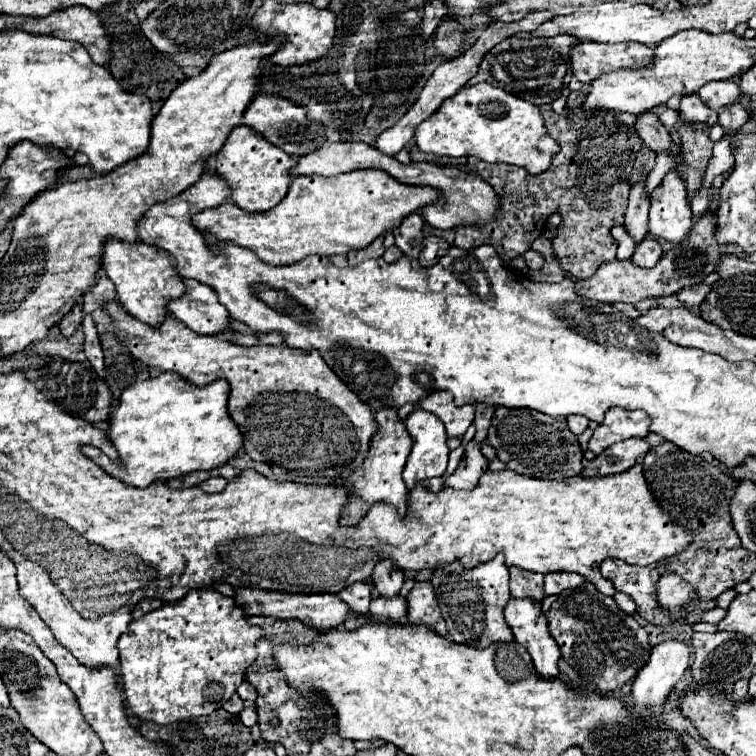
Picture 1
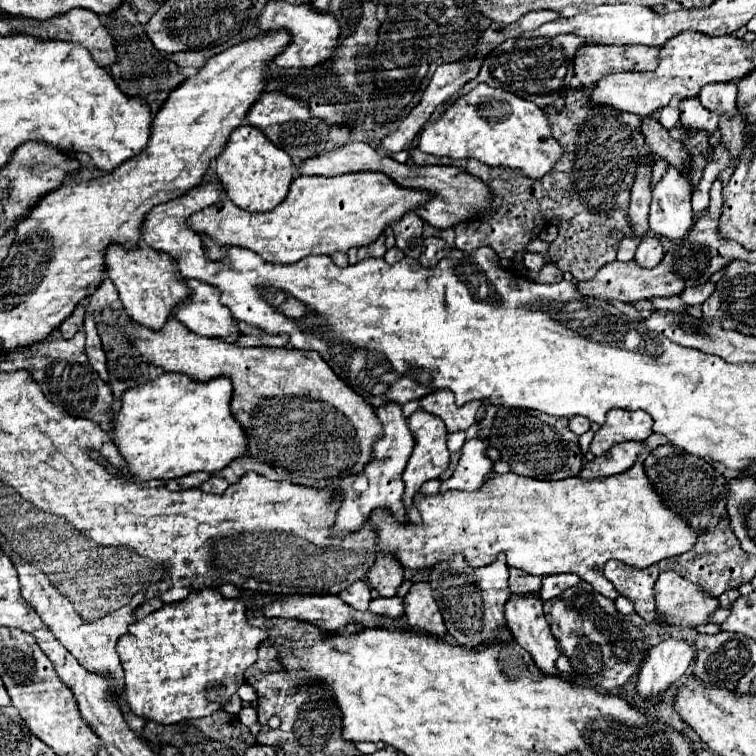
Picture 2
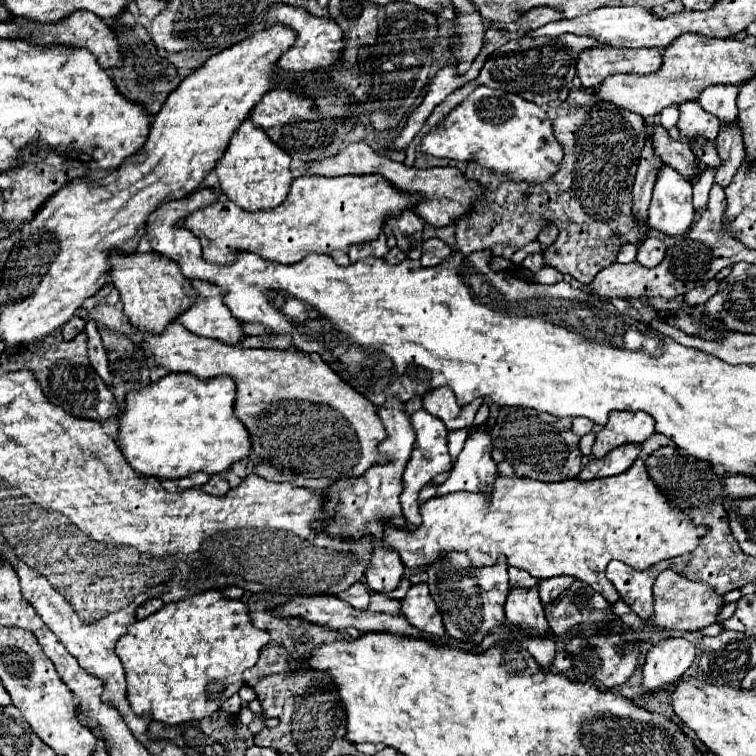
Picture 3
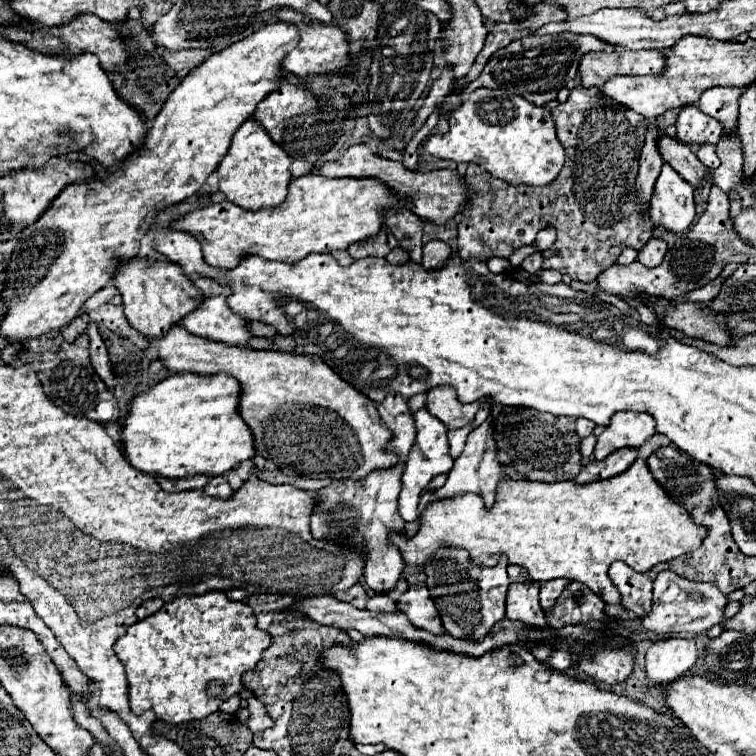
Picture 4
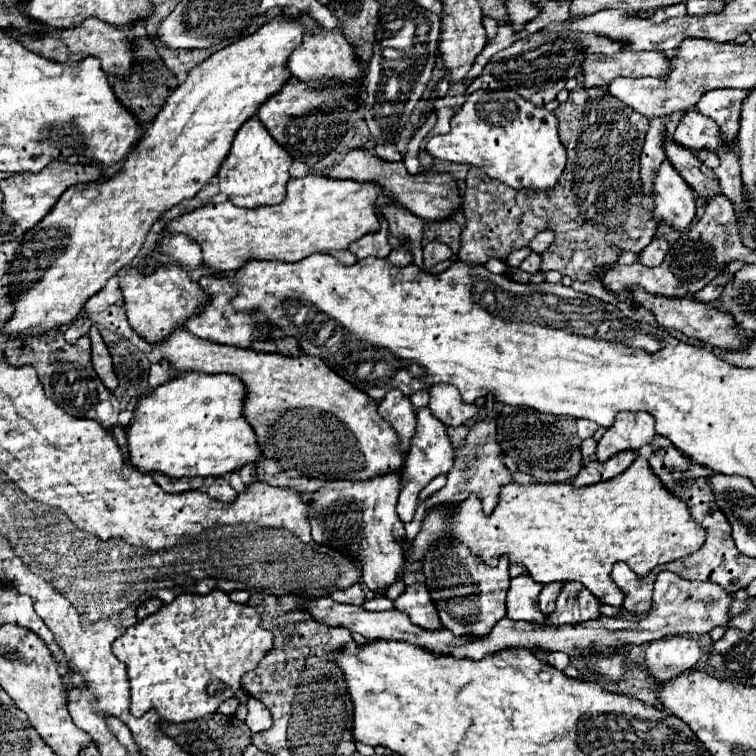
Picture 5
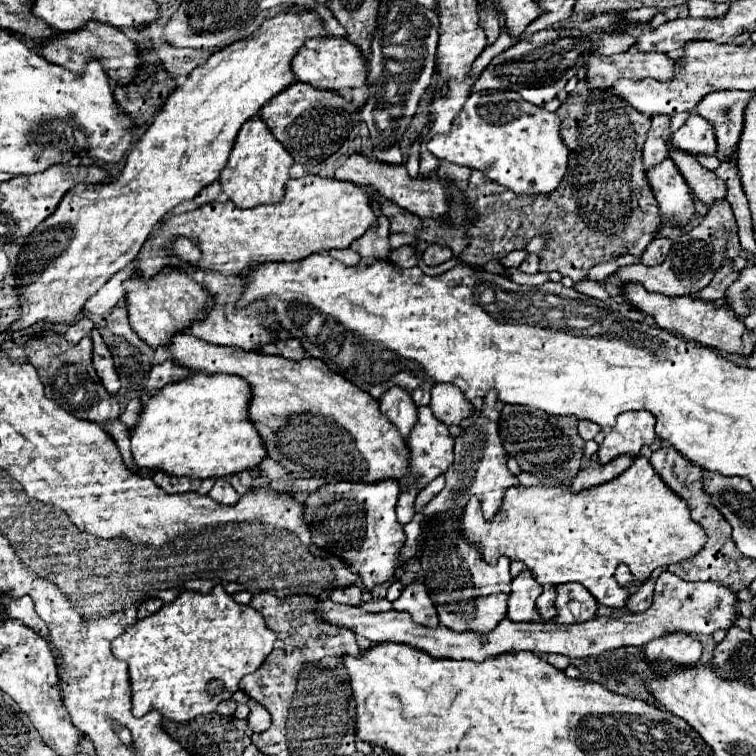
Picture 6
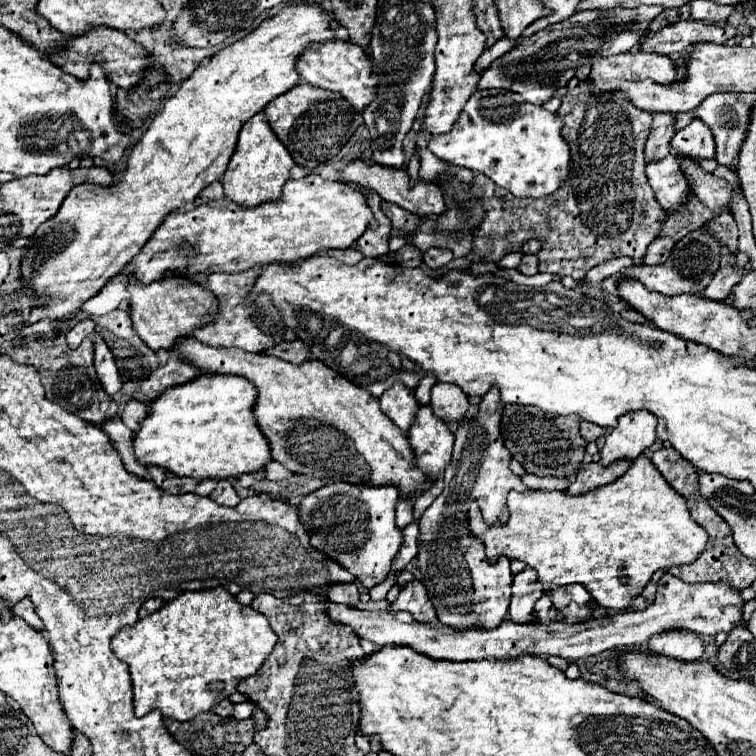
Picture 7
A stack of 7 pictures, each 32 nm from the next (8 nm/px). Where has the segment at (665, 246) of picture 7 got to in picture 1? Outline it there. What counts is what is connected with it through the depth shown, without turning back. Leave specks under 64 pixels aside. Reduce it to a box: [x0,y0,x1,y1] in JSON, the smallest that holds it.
[632,238,662,268]

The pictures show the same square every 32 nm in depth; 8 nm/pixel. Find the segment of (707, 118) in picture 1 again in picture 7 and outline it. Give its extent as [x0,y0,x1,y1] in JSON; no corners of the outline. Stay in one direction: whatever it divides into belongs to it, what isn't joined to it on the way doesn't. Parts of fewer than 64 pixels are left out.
[672,118,714,162]

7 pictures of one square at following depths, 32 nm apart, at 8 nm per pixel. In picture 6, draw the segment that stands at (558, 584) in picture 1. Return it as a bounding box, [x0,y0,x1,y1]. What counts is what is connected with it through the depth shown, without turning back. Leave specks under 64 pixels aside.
[536,586,556,622]

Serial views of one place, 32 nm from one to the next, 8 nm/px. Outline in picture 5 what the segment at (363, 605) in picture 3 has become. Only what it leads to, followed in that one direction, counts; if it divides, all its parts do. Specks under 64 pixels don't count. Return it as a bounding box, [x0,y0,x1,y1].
[330,584,364,606]

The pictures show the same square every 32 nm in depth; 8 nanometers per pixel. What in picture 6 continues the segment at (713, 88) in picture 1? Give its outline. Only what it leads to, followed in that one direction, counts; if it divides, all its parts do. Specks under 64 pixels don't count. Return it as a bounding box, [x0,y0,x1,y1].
[696,92,752,162]

